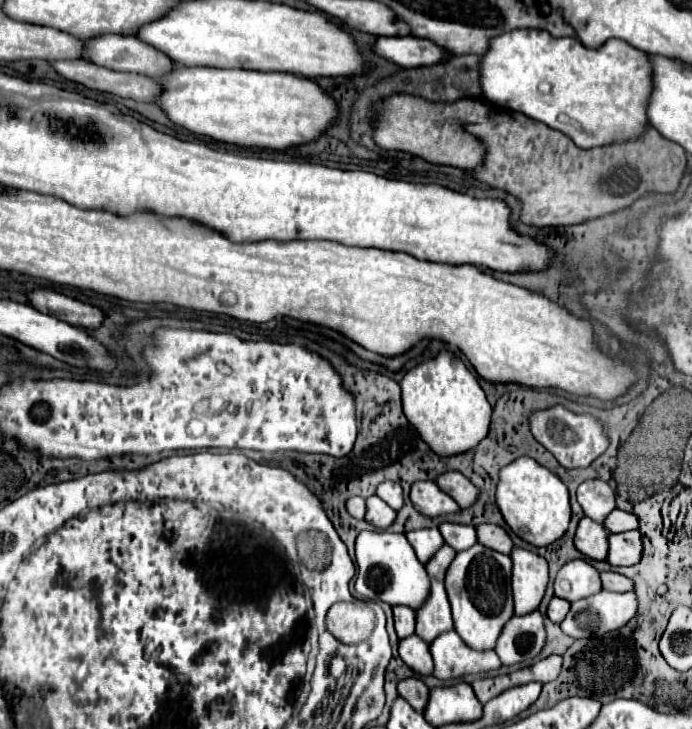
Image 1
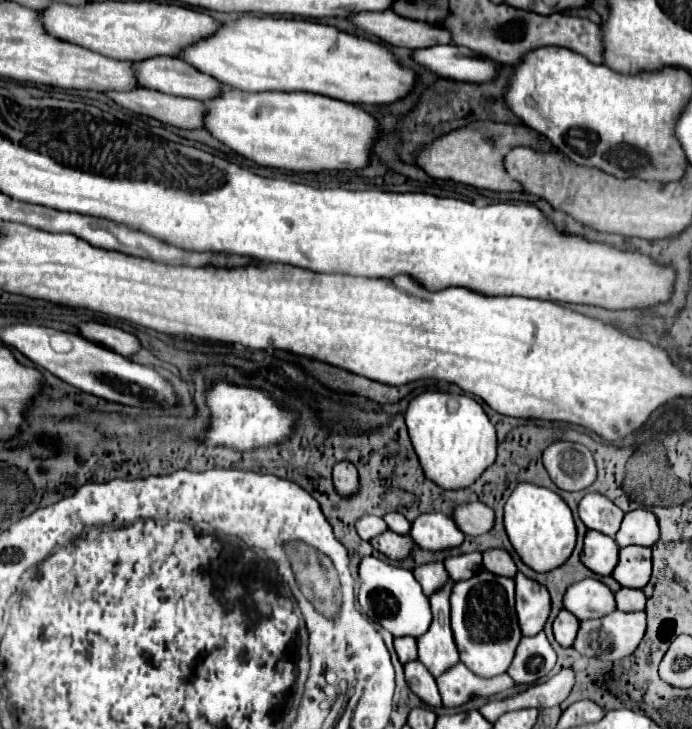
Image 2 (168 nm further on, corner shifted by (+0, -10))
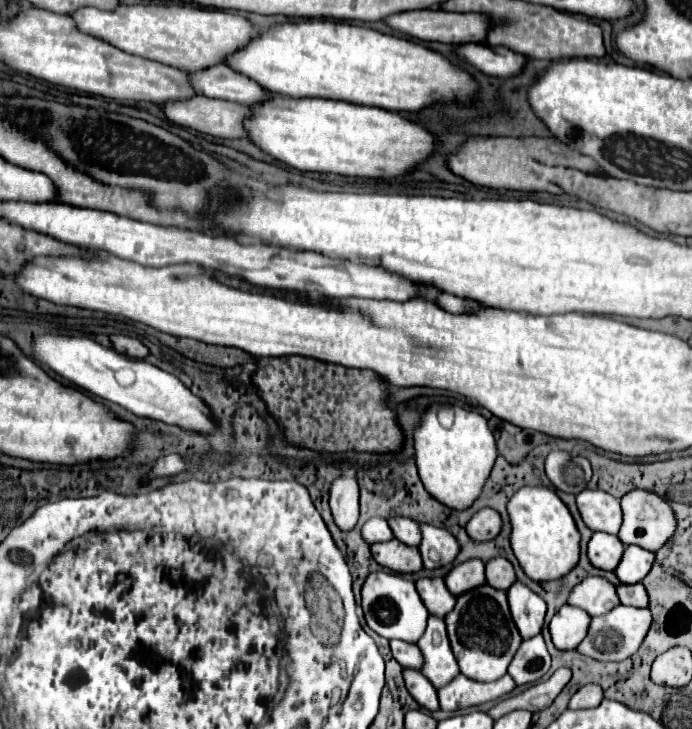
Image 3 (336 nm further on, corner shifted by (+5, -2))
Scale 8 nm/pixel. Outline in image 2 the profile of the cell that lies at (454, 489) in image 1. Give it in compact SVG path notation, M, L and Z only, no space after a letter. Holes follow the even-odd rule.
M471 502L471 504L457 506L455 524L467 536L481 536L493 528L495 514L489 506L481 504L481 502Z

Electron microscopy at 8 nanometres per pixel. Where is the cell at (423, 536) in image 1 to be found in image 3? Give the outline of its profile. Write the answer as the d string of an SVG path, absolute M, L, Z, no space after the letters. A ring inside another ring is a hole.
M420 578L416 582L416 590L420 592L426 608L438 616L446 616L448 610L452 610L456 604L456 596L448 590L442 578Z

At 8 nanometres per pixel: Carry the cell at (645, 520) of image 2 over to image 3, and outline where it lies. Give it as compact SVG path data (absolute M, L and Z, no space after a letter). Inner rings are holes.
M648 490L628 492L622 498L622 514L624 514L624 520L622 520L618 538L626 546L636 544L636 546L642 546L650 552L656 552L656 548L660 548L672 536L672 532L676 528L676 520L672 516L672 508L668 506L668 502L662 496L648 492Z

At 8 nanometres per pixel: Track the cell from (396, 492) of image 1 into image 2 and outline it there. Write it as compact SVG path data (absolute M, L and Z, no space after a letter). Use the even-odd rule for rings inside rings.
M389 512L383 516L387 526L397 532L397 534L409 534L409 528L411 528L411 522L403 516L403 514L397 514L397 512Z

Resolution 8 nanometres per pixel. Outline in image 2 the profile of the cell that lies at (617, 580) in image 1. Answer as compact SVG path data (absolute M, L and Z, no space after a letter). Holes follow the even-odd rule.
M621 588L615 594L617 608L623 612L641 612L645 610L645 594L641 590L631 590L631 588Z

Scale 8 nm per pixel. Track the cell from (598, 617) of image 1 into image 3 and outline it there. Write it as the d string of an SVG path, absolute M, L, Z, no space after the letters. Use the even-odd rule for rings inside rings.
M620 604L614 610L610 610L608 614L592 618L586 638L578 644L578 652L586 654L594 660L602 660L602 662L626 660L628 656L632 656L640 648L648 628L650 628L650 622L652 622L650 618L652 616L650 616L648 608L634 608L634 606Z

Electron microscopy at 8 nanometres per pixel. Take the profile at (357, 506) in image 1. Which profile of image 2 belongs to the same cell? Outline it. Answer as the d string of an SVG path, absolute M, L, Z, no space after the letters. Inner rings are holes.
M363 516L359 522L357 522L357 534L369 542L373 536L379 536L379 532L385 532L387 530L387 524L383 518L379 516Z

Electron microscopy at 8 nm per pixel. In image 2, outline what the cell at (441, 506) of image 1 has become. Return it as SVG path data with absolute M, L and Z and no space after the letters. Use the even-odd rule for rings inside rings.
M421 514L413 522L411 538L421 550L441 552L449 548L459 548L465 536L445 514Z

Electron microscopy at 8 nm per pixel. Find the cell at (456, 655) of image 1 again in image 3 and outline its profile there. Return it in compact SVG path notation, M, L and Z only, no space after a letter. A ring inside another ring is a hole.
M460 674L438 690L440 708L446 712L452 712L458 708L478 706L478 704L496 700L512 692L514 686L516 684L510 674L504 674L500 680L494 680L494 682L478 682L478 680L470 680L468 676Z

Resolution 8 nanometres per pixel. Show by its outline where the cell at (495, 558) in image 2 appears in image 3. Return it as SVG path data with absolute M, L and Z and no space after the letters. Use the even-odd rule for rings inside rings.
M490 558L486 562L486 582L492 584L492 588L500 588L506 590L508 586L512 586L516 580L514 568L506 558Z

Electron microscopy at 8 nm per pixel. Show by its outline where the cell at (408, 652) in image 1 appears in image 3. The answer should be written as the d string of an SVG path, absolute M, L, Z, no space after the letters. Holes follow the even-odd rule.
M404 668L404 680L406 680L406 688L412 694L412 698L428 708L428 710L438 710L438 694L436 688L430 684L428 678L422 676L420 670L414 668Z

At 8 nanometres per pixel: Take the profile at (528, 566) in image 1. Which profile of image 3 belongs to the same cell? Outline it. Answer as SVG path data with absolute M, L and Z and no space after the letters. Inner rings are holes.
M516 580L508 588L508 604L524 640L540 634L546 616L546 602L536 592Z

